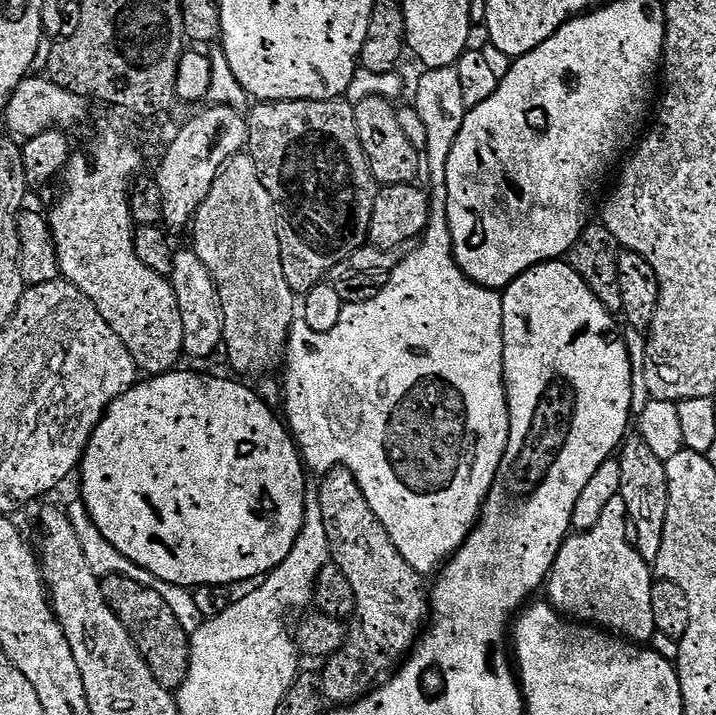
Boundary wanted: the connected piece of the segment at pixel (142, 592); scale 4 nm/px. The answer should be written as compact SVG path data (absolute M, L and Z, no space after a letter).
M105 576L101 579L102 598L114 610L114 614L128 628L133 642L138 646L142 658L150 666L154 678L162 687L178 690L186 682L190 670L190 634L182 630L174 610L166 606L162 594L142 586L142 582L134 582L129 576Z

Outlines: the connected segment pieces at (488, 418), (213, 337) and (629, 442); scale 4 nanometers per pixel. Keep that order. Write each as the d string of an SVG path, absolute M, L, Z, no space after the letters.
M455 67L451 68L430 68L423 73L425 76L421 78L416 84L416 100L414 106L418 110L418 114L422 114L422 122L426 125L426 142L428 143L428 150L426 153L426 176L432 179L432 188L430 187L432 205L432 213L428 216L428 227L422 233L423 242L417 243L414 254L407 256L403 262L395 268L392 272L388 273L388 281L386 282L386 290L382 290L382 294L378 294L378 298L370 298L370 302L362 302L361 304L345 304L342 310L342 318L338 318L338 326L334 326L334 330L329 332L315 332L310 330L310 326L306 326L304 319L300 318L293 323L292 330L288 334L288 351L286 353L286 363L283 365L282 373L284 372L284 412L286 417L286 424L289 429L294 430L294 439L300 450L300 459L303 460L305 469L311 470L312 468L317 474L329 472L331 468L348 468L358 482L358 486L362 490L362 494L366 494L366 498L370 502L370 510L374 510L374 514L382 522L382 526L390 534L392 545L399 550L402 558L406 558L406 562L414 571L427 574L427 572L435 573L452 555L461 548L464 540L468 537L470 526L475 525L479 515L480 509L483 505L484 499L488 497L488 492L492 488L492 483L496 477L498 466L504 457L506 450L506 442L508 441L508 431L510 430L510 422L508 421L508 391L504 388L504 319L502 318L502 310L504 309L503 295L497 289L487 288L481 284L475 284L473 280L468 277L463 270L458 266L458 262L452 253L452 235L450 234L450 226L448 225L448 191L444 183L446 182L446 162L450 158L450 150L454 146L454 142L458 138L458 130L462 130L462 122L464 121L464 113L466 107L463 104L462 98L462 85L461 79Z
M195 250L177 251L170 283L174 290L174 298L178 298L178 310L182 314L183 355L204 360L207 356L214 355L216 351L219 353L224 342L222 302L218 298L216 280L212 272L206 270L206 262L198 258Z
M629 435L618 452L622 482L619 496L626 502L626 510L634 533L634 543L641 558L649 566L655 565L658 550L662 550L662 538L666 526L666 506L668 505L668 479L666 463L659 451L644 440Z

